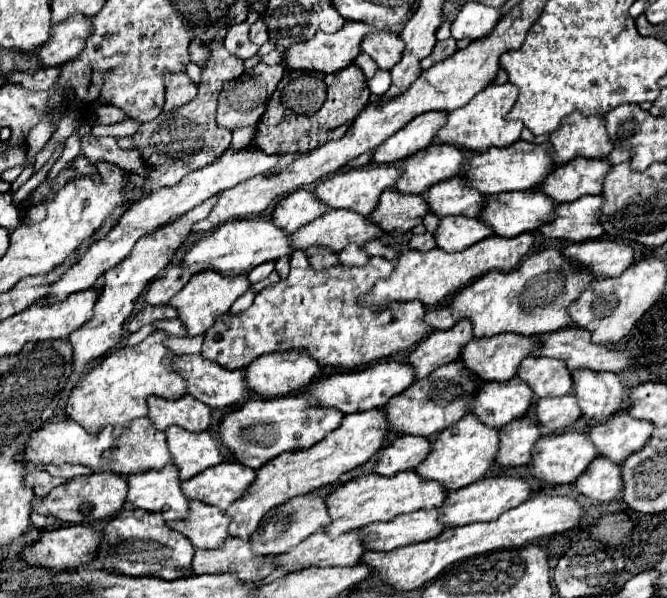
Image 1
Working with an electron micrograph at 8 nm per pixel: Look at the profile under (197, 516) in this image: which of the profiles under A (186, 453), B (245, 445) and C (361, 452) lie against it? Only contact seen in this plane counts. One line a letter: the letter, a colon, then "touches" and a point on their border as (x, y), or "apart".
A: apart
B: apart
C: touches (229, 523)

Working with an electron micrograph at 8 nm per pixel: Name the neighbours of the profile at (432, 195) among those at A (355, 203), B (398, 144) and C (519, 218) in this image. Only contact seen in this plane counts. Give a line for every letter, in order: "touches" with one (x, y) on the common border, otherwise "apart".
A: apart
B: apart
C: touches (482, 207)

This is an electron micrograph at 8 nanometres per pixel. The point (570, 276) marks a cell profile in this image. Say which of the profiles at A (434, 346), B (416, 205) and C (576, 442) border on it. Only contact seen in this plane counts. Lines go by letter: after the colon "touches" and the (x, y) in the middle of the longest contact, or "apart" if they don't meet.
A: touches (470, 324)
B: apart
C: apart

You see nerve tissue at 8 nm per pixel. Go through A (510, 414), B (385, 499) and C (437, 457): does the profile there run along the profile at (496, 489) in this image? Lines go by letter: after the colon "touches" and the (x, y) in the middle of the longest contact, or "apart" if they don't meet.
A: apart
B: touches (443, 500)
C: touches (469, 484)

